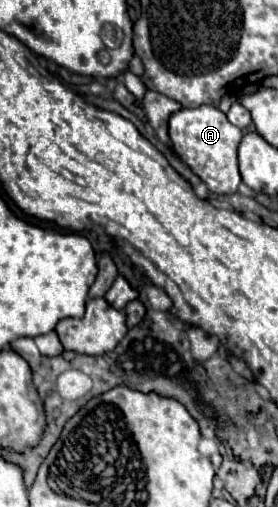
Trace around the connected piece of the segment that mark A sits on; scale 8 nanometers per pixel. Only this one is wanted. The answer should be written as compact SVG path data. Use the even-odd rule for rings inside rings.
M198 106L198 108L182 108L170 118L170 140L176 156L184 160L194 174L208 184L214 194L234 194L240 186L238 158L236 150L244 136L240 128L228 122L226 114L222 114L216 106Z

